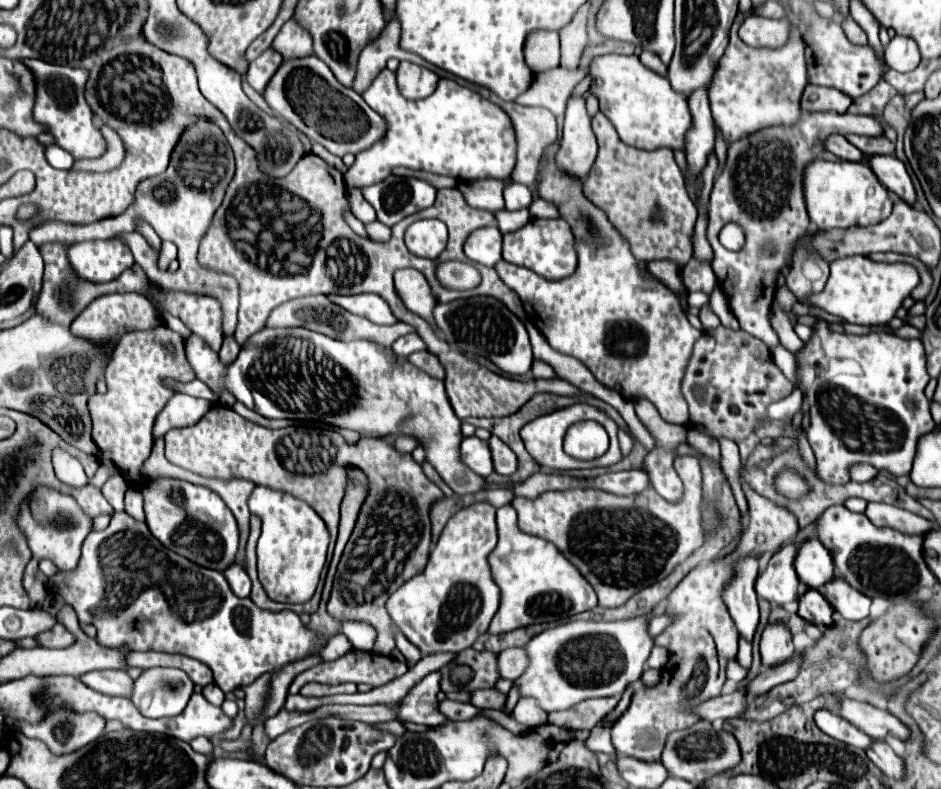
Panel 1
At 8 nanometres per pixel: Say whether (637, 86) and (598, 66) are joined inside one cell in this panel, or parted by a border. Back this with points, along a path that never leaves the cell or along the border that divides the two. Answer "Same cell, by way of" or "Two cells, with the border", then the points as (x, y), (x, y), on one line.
Same cell, by way of (618, 76)

